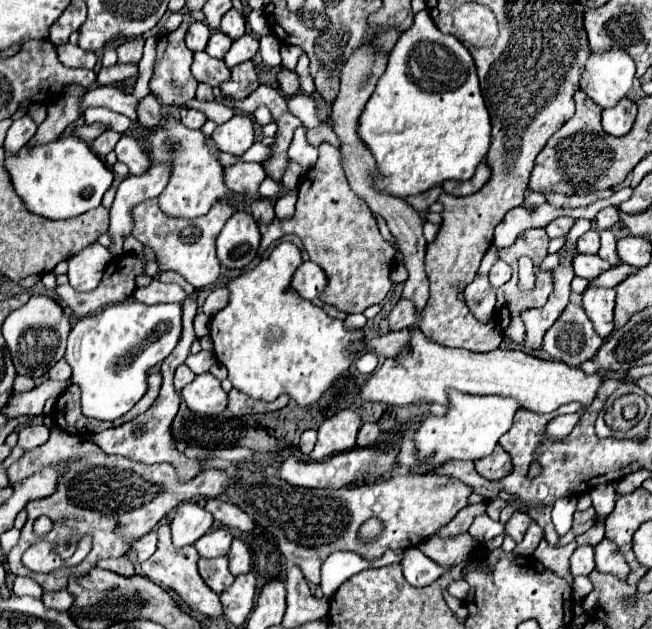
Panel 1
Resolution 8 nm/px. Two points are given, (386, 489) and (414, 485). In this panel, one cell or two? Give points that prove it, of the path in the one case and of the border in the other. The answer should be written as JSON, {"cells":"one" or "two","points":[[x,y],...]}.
{"cells":"one","points":[[402,490]]}

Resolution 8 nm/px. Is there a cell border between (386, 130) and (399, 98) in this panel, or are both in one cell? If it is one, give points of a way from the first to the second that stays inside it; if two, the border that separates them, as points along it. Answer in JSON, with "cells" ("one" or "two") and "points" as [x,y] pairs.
{"cells":"one","points":[[390,114]]}

